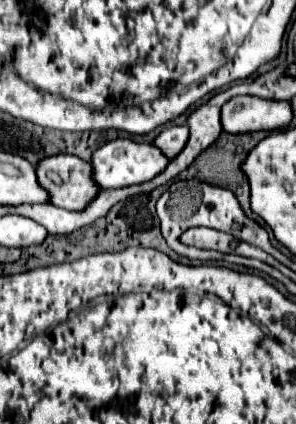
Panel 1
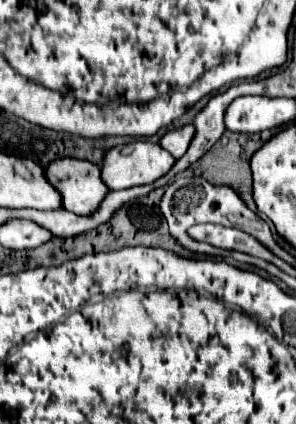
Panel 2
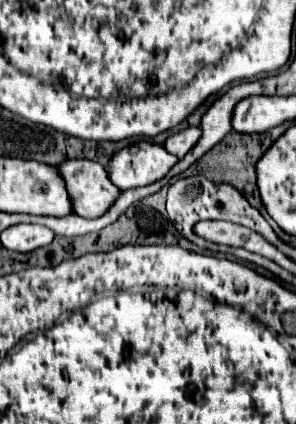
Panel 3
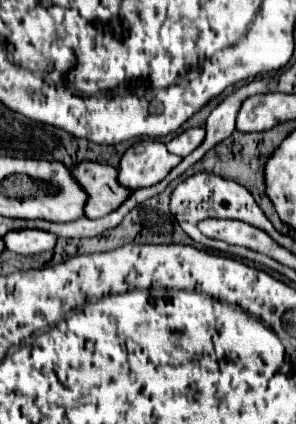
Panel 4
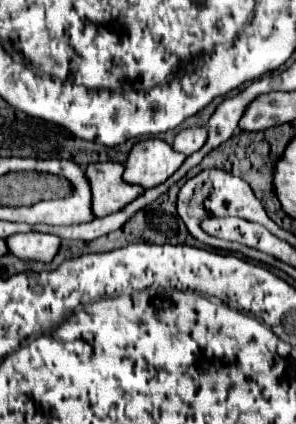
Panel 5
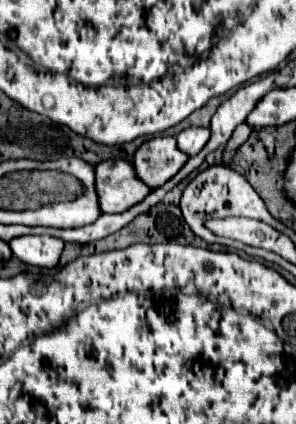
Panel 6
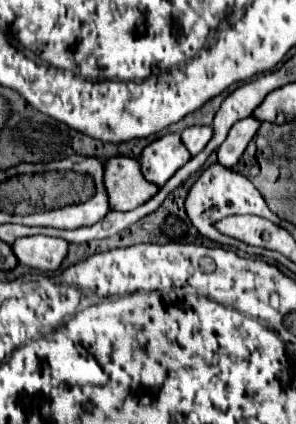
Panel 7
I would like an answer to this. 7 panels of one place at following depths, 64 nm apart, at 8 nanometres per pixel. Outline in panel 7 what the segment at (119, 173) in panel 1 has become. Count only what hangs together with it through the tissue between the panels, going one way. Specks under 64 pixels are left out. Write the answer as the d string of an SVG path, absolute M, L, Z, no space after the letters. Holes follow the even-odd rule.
M166 134L142 150L142 174L146 180L162 186L190 158L192 156L184 148L180 134Z

